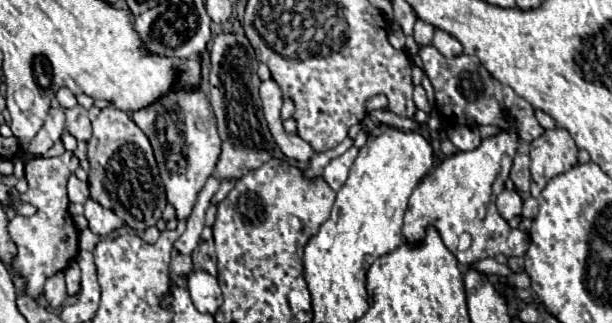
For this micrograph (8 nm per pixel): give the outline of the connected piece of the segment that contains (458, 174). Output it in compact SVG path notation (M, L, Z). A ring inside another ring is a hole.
M503 130L493 138L485 138L483 144L471 152L457 152L445 158L433 172L433 180L429 182L429 174L419 182L409 198L409 208L403 218L403 236L407 244L419 244L425 238L429 226L433 226L443 244L455 254L455 258L467 266L477 260L505 254L511 256L525 256L529 248L529 236L520 229L509 228L509 224L497 212L495 200L499 192L505 188L505 180L511 170L511 160L517 152L519 136L511 130ZM467 232L473 238L473 244L465 250L457 250L459 236Z

